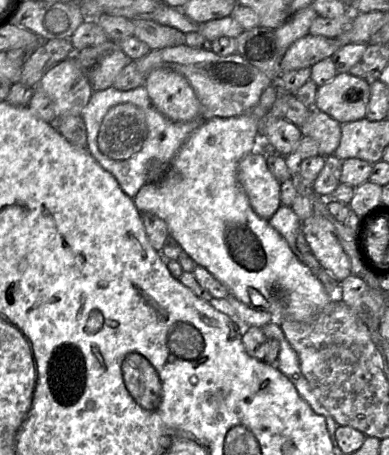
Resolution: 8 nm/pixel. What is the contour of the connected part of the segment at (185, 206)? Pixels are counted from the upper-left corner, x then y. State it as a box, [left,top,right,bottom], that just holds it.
[133,85,333,322]

